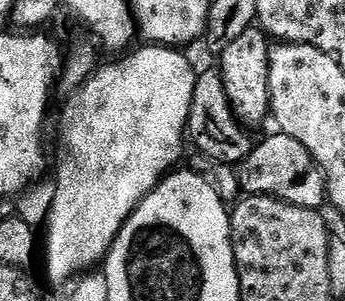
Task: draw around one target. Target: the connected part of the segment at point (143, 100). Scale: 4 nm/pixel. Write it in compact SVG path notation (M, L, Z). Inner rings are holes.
M151 43L141 46L121 56L121 61L113 65L101 64L69 96L72 98L60 113L60 154L56 157L55 189L46 220L48 234L44 237L44 269L56 285L71 282L103 262L128 216L154 186L177 168L176 160L184 149L184 141L186 145L197 70L192 70L191 63L180 54L183 52L179 48Z

